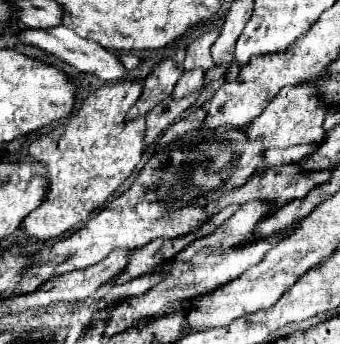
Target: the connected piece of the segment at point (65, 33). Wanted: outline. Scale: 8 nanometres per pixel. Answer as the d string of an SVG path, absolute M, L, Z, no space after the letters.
M51 27L51 29L21 29L19 33L19 41L23 45L31 45L31 47L39 47L41 51L49 53L49 55L55 55L57 59L61 59L63 63L75 67L77 71L81 73L89 73L89 75L95 75L103 81L121 81L123 75L125 75L125 67L119 63L117 55L103 49L99 43L95 41L87 41L79 35L75 35L71 29L67 27Z

